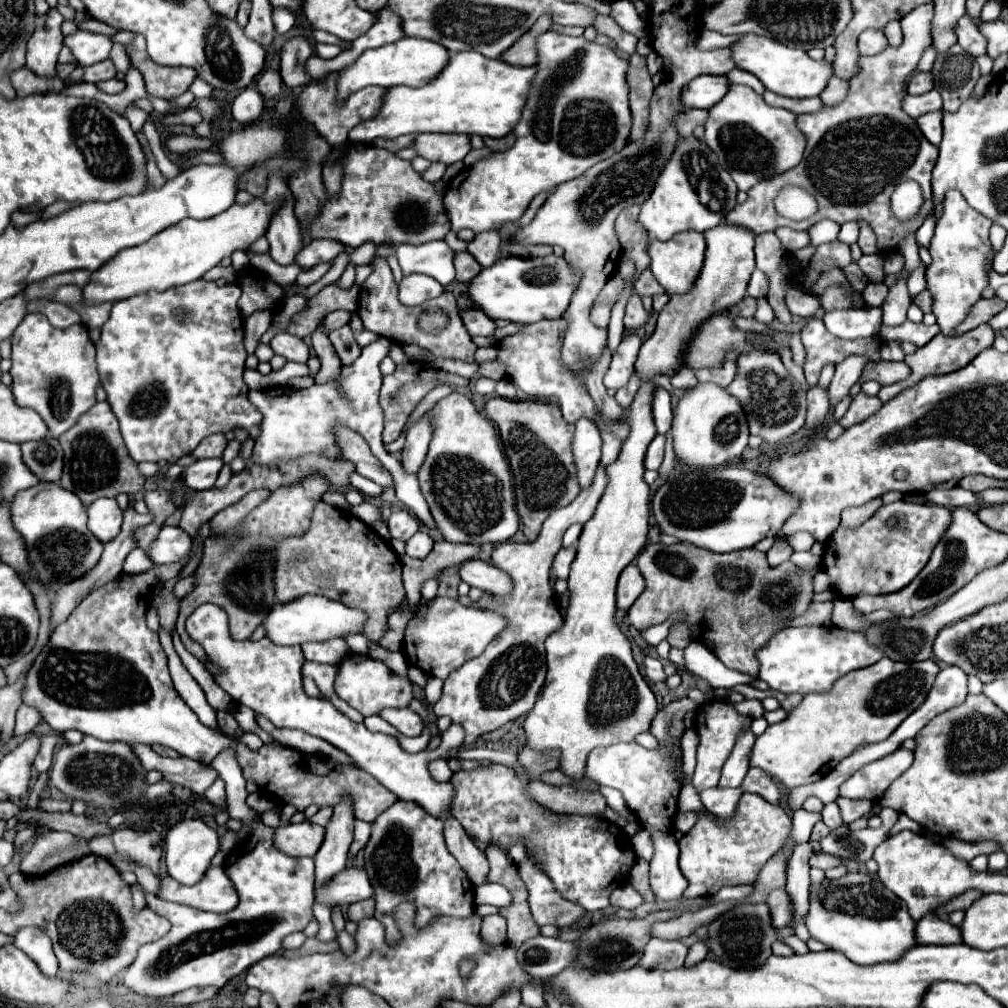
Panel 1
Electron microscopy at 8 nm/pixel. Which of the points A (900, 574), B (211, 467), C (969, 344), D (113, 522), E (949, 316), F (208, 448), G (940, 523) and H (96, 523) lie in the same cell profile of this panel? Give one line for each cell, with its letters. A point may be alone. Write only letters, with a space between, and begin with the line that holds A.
A G
B
C
D H
E
F

